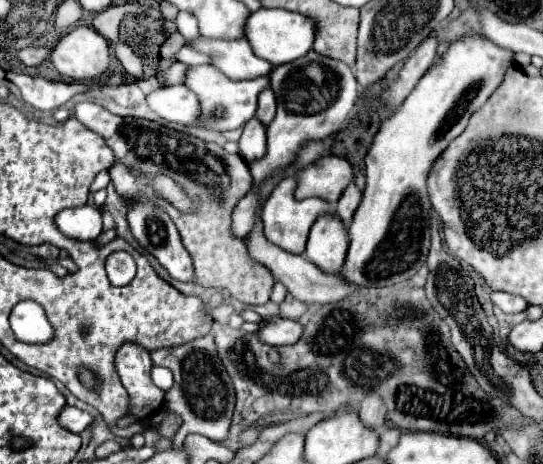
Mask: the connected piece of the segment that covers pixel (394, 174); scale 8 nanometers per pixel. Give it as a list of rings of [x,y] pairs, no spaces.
[[[466,33],[460,39],[452,41],[448,51],[434,63],[422,79],[416,83],[416,87],[410,91],[410,95],[404,99],[404,103],[382,121],[368,153],[366,153],[366,191],[364,199],[350,223],[350,249],[344,263],[344,277],[350,283],[356,283],[358,287],[380,287],[380,285],[394,285],[400,281],[410,279],[428,257],[430,249],[430,201],[428,201],[428,189],[426,179],[434,165],[434,161],[440,157],[440,153],[450,145],[452,139],[456,139],[468,125],[470,115],[488,101],[488,97],[496,91],[496,87],[502,83],[504,73],[514,65],[514,53],[508,49],[502,49],[494,45],[490,39],[486,39],[480,33]]]

